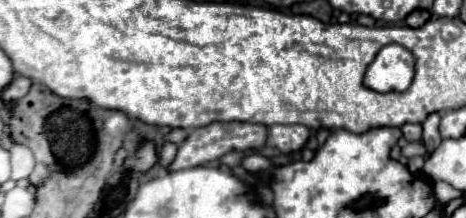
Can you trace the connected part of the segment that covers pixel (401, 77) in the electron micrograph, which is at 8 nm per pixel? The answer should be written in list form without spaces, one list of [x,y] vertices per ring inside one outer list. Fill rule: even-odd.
[[[386,45],[370,63],[364,83],[366,87],[386,91],[406,91],[414,77],[414,57],[402,45]]]

